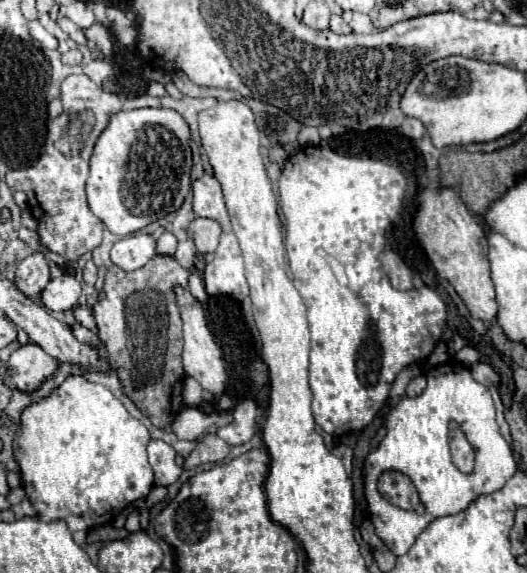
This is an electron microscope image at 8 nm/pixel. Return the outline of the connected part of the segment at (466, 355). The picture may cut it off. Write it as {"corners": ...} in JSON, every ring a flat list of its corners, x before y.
{"corners":[[465,345,459,353,455,353,455,359,459,361,459,363,463,363,463,365,473,365,475,361,483,361,483,353,479,351,479,349,475,349,475,347,469,347,469,345]]}

